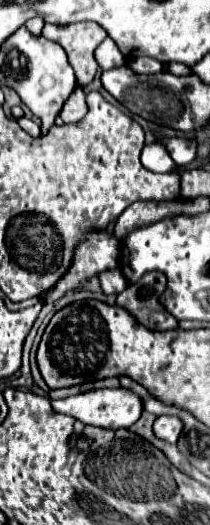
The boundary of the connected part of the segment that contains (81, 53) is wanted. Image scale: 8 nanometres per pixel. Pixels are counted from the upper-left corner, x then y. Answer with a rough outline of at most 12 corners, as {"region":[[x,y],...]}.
{"region":[[94,21],[44,25],[64,47],[80,87],[96,75],[94,49],[108,37]]}

